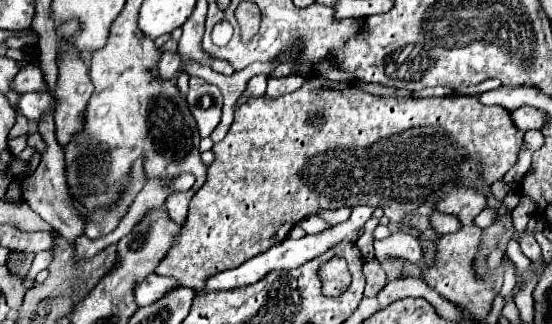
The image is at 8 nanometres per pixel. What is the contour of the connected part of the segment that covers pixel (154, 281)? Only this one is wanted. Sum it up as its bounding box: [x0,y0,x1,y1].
[133,273,179,307]

